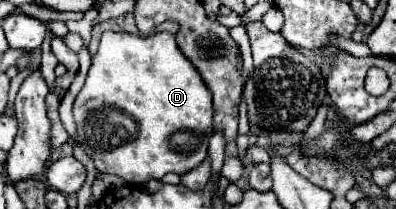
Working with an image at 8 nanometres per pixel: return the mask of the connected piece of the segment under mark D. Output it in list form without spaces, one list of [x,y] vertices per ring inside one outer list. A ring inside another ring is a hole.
[[[105,31],[97,53],[93,55],[85,85],[75,97],[73,117],[77,125],[77,141],[93,159],[95,167],[103,173],[115,173],[129,185],[143,185],[149,179],[161,179],[167,173],[191,171],[207,157],[207,139],[213,131],[213,105],[211,93],[201,83],[199,73],[189,59],[179,51],[175,37],[157,33],[149,37]],[[119,109],[129,115],[137,125],[111,125],[107,113]]]

